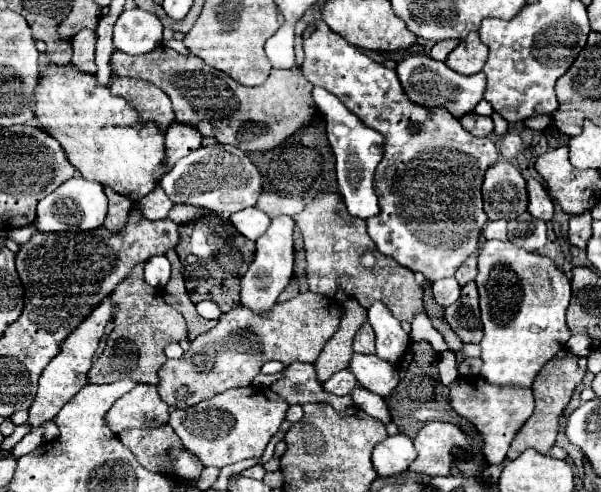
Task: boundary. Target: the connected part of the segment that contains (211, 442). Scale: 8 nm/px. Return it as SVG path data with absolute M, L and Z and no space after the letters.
M246 386L226 390L186 410L174 410L168 424L182 440L186 450L196 454L204 466L224 468L246 458L262 456L270 438L278 432L286 418L288 404L266 386Z

